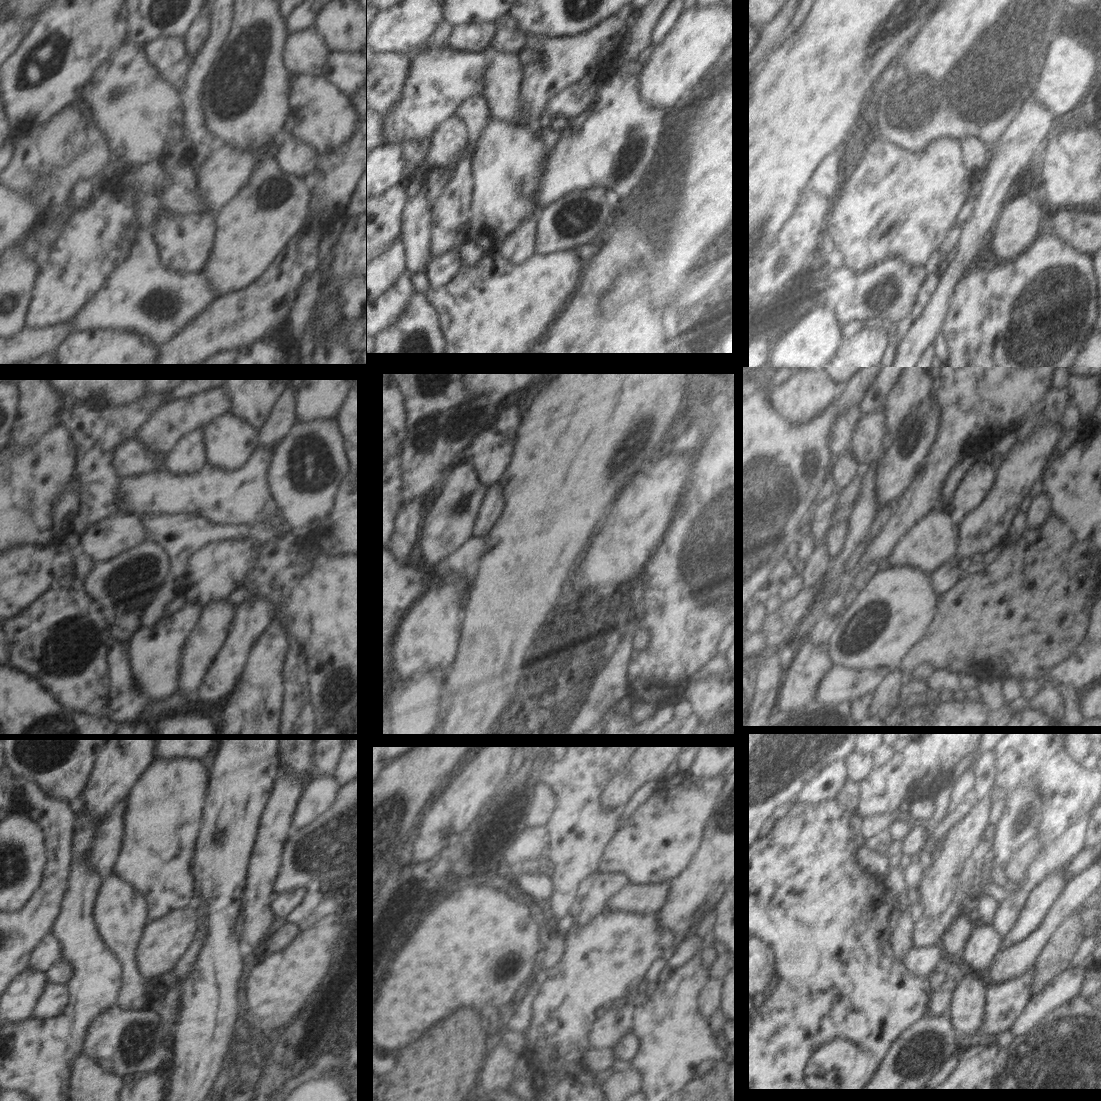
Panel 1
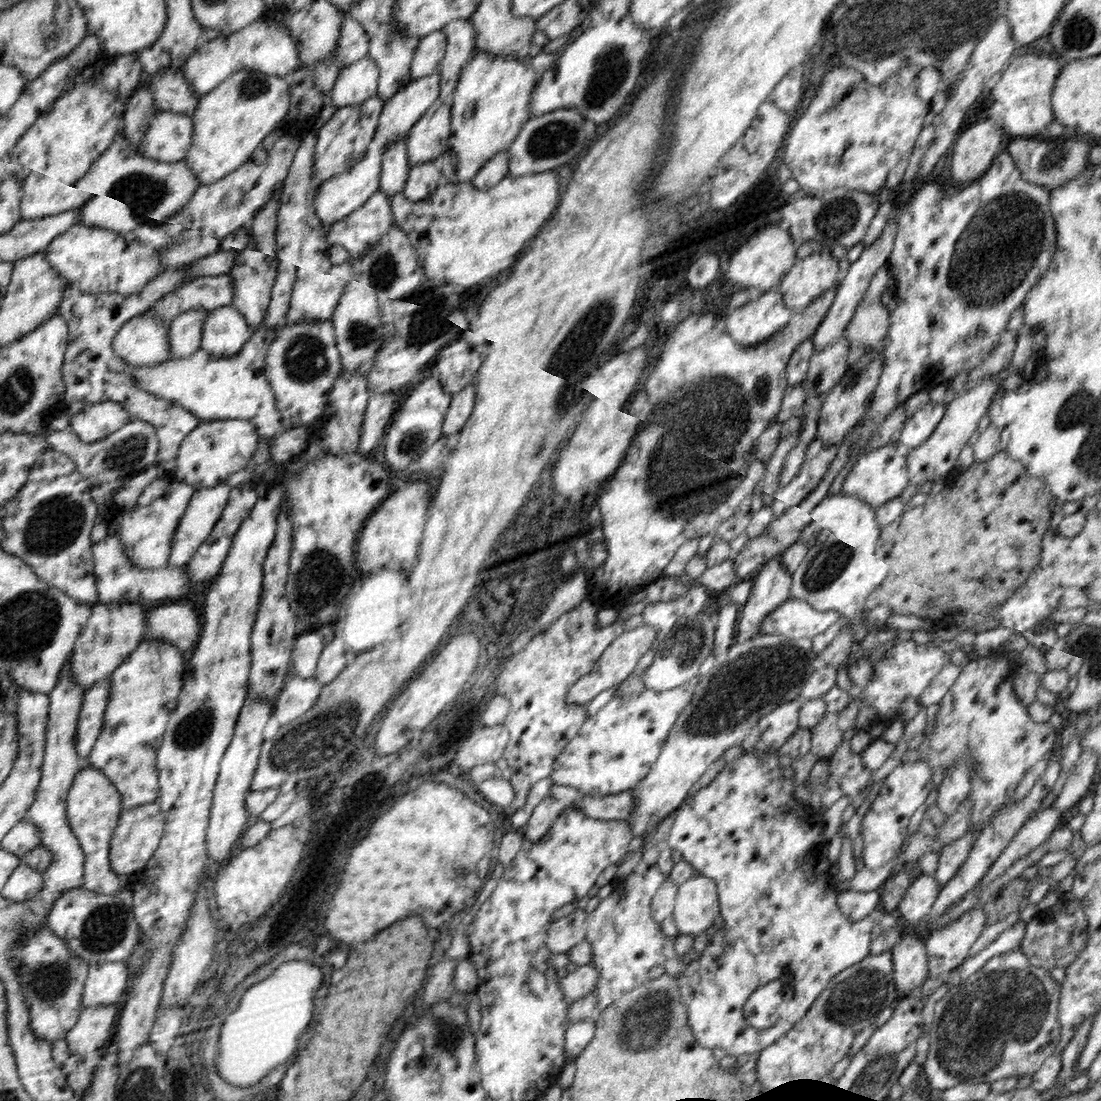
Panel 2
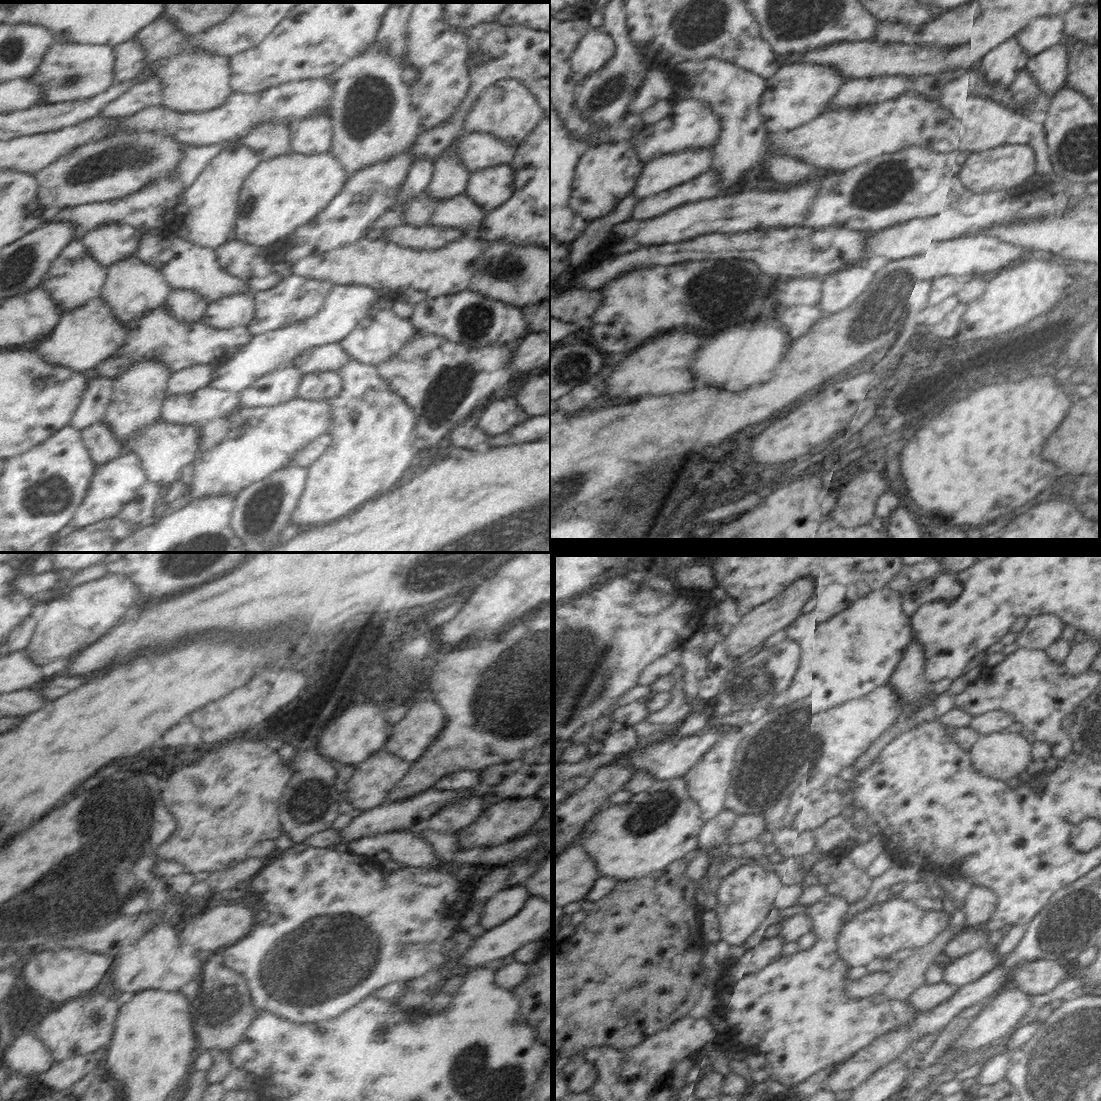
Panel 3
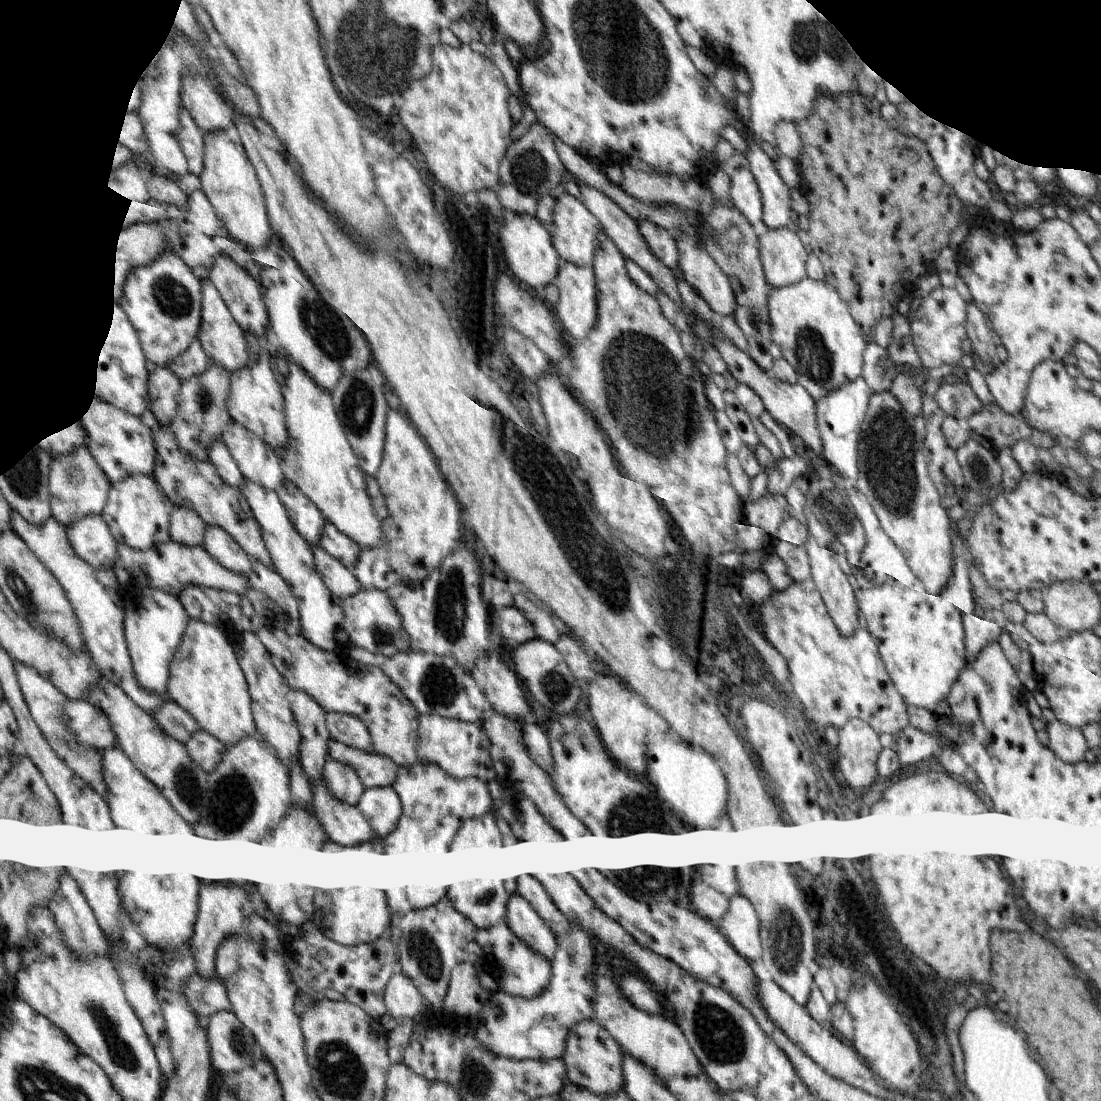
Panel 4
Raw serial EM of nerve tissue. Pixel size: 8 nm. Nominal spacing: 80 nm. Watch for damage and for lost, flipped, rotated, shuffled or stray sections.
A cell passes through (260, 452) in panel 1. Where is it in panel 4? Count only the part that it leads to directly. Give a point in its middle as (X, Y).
(435, 802)

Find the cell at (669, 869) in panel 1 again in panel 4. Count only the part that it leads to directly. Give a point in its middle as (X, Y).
(916, 623)

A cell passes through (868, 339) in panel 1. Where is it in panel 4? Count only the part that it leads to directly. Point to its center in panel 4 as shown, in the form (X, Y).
(574, 229)

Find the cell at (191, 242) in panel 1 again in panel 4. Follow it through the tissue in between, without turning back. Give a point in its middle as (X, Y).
(206, 750)

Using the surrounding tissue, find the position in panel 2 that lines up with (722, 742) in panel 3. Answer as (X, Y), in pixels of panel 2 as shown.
(748, 627)

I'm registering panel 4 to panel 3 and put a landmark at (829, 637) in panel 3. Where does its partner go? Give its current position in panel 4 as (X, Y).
(888, 628)

